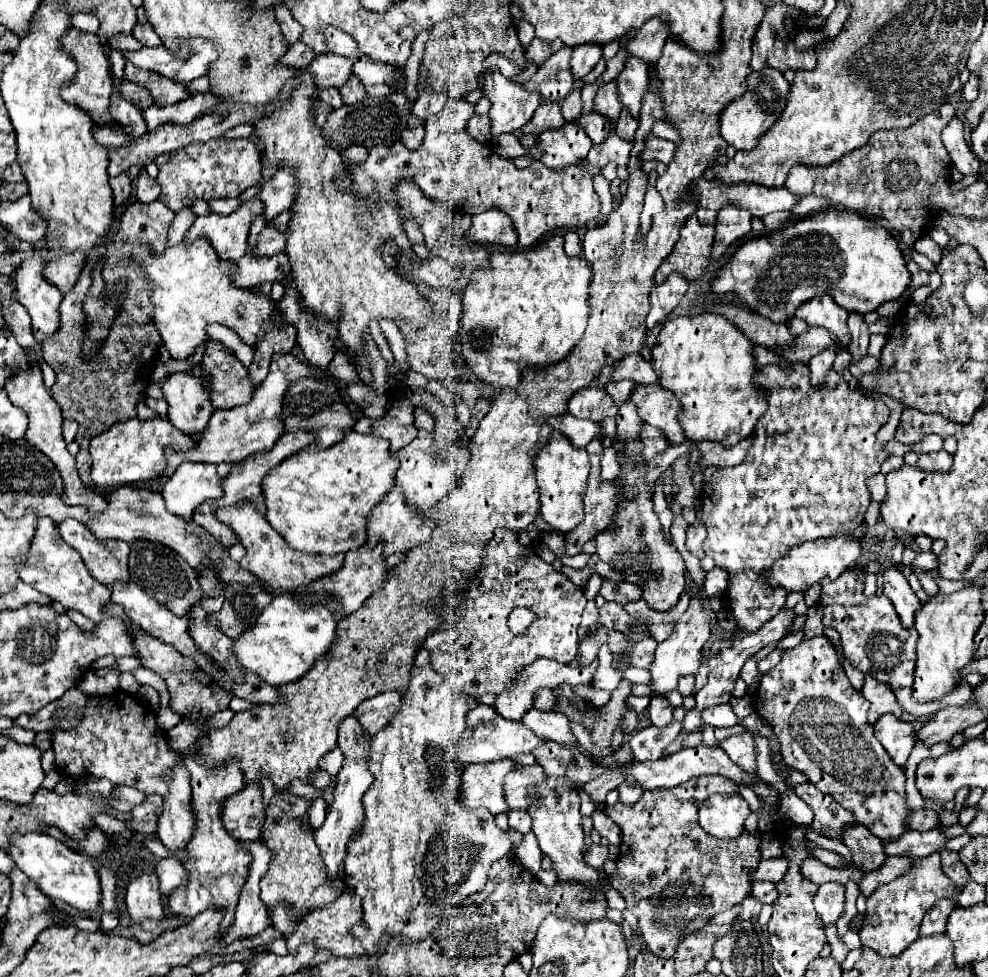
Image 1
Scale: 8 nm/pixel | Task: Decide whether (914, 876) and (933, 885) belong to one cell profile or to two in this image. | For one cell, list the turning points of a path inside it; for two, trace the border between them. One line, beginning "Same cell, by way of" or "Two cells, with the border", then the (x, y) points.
Same cell, by way of (925, 874)

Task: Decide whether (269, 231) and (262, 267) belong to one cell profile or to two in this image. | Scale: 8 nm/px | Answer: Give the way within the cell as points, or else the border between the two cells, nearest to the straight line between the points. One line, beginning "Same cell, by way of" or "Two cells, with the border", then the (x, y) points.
Two cells, with the border (247, 252), (254, 254), (255, 256), (271, 257), (275, 254), (285, 251)

